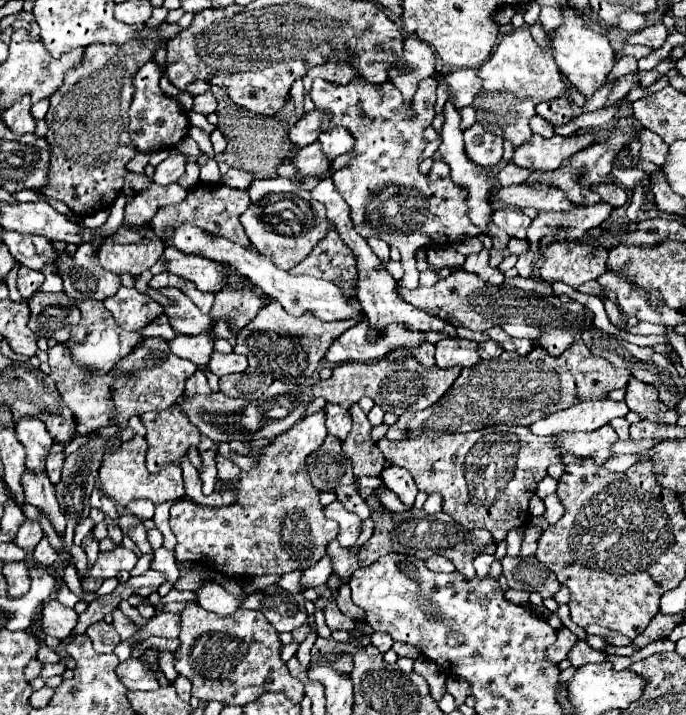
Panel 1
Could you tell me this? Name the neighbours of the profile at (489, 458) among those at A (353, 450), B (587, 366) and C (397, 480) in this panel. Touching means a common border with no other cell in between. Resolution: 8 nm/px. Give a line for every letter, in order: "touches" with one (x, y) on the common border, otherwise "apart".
A: touches (381, 453)
B: touches (469, 431)
C: touches (407, 471)

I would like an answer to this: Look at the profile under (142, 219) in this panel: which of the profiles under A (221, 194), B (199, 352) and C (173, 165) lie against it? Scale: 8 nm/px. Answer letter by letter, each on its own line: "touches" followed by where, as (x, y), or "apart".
A: touches (168, 205)
B: apart
C: touches (163, 185)

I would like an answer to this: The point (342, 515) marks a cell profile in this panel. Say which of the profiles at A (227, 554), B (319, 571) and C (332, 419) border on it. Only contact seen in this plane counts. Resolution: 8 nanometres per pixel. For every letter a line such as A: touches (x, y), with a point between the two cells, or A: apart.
A: touches (332, 520)
B: apart
C: apart

